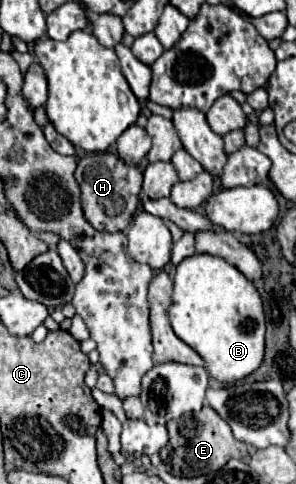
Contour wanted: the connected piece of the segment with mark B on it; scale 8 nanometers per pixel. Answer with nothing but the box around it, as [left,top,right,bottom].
[168,254,266,382]

